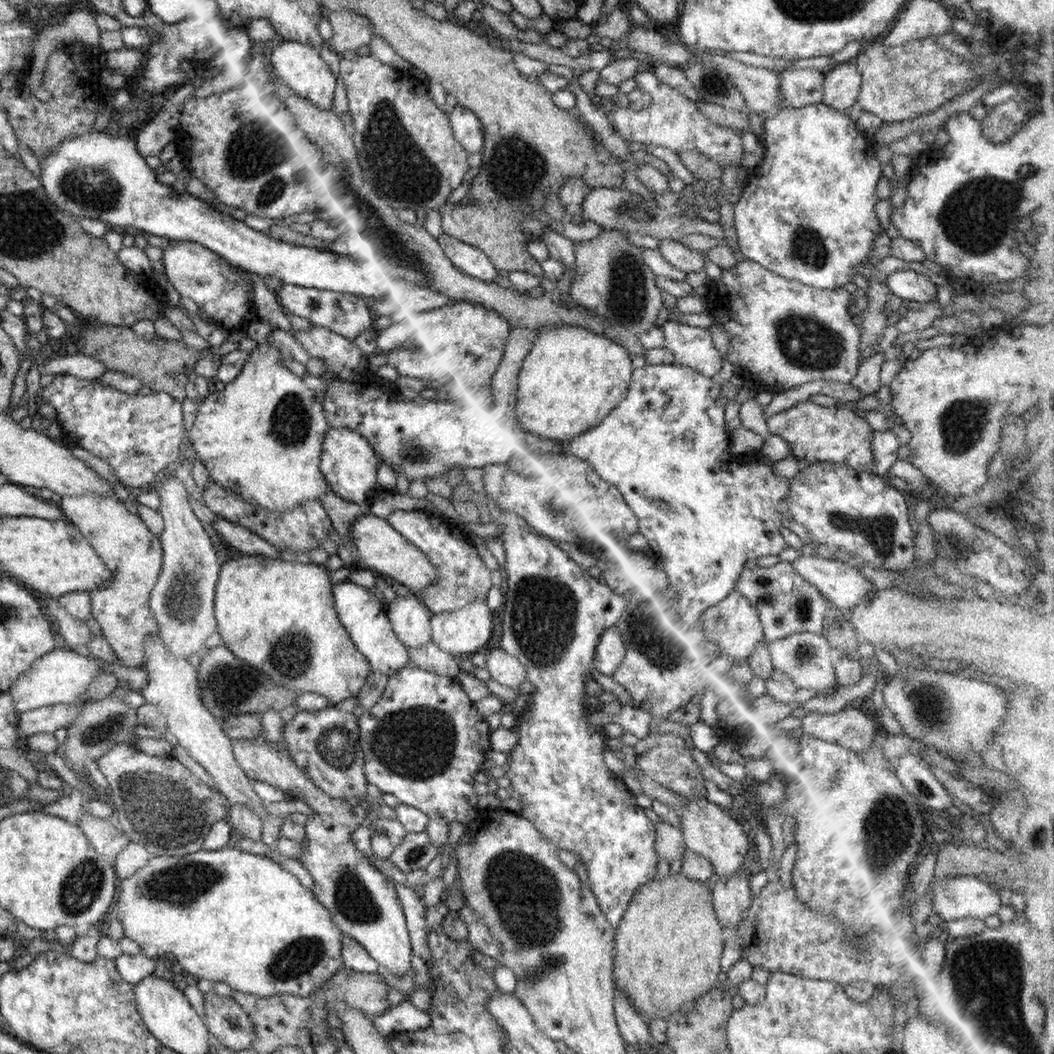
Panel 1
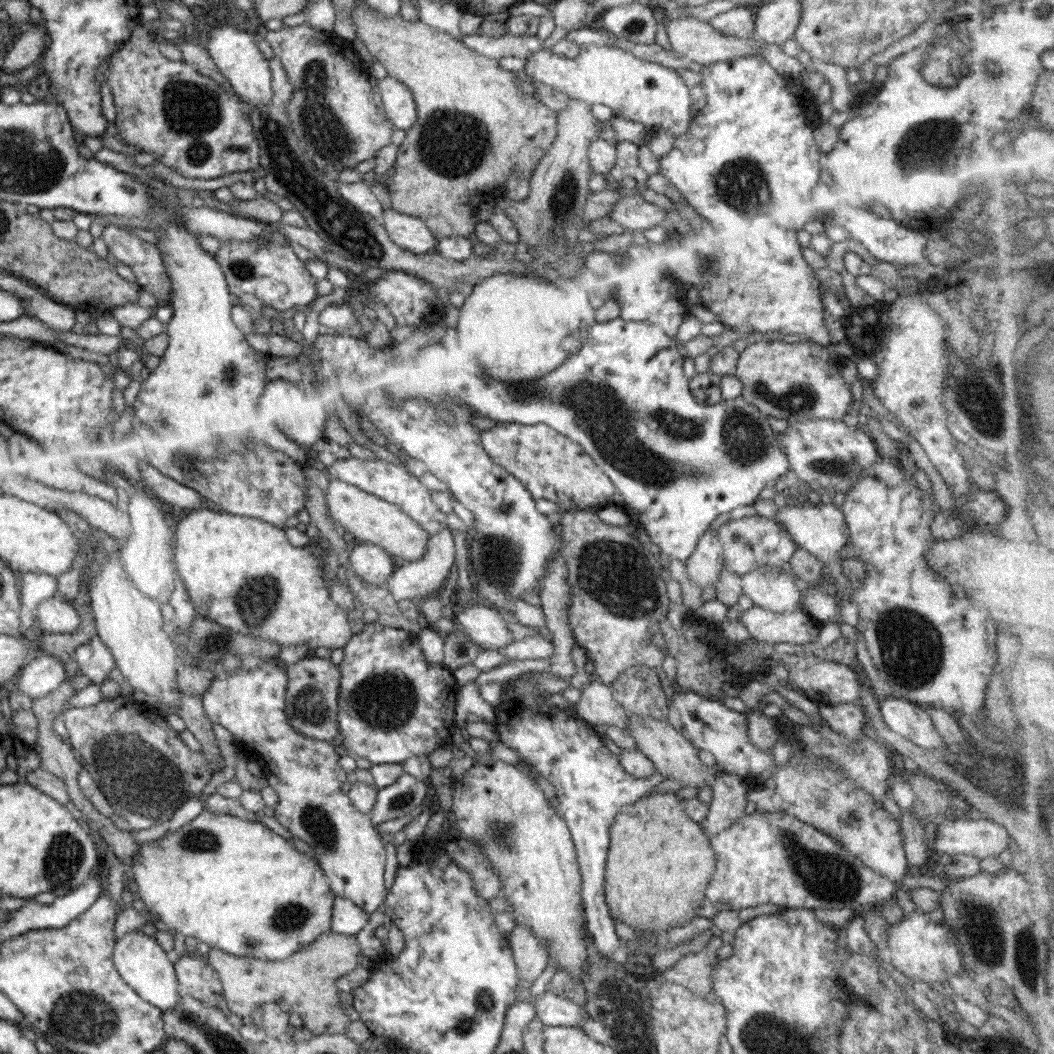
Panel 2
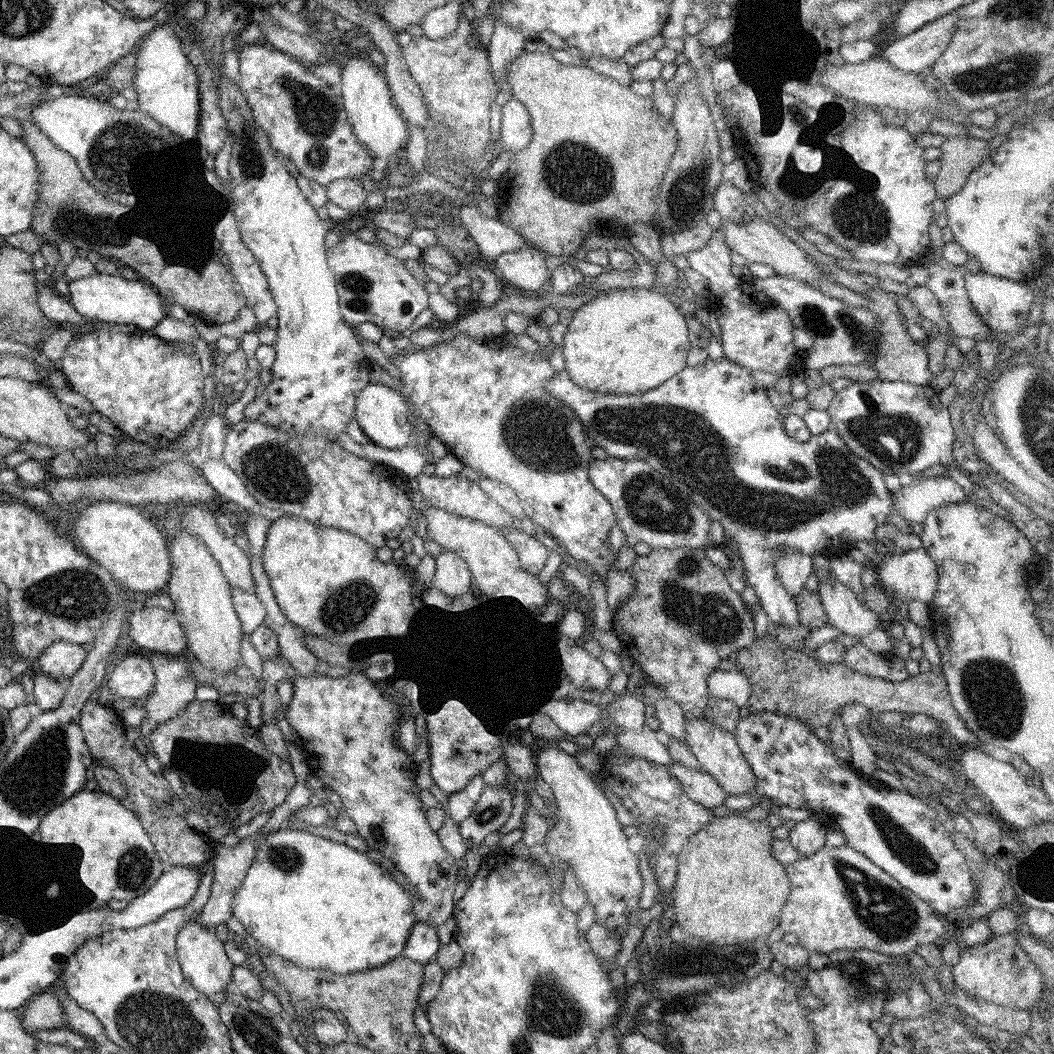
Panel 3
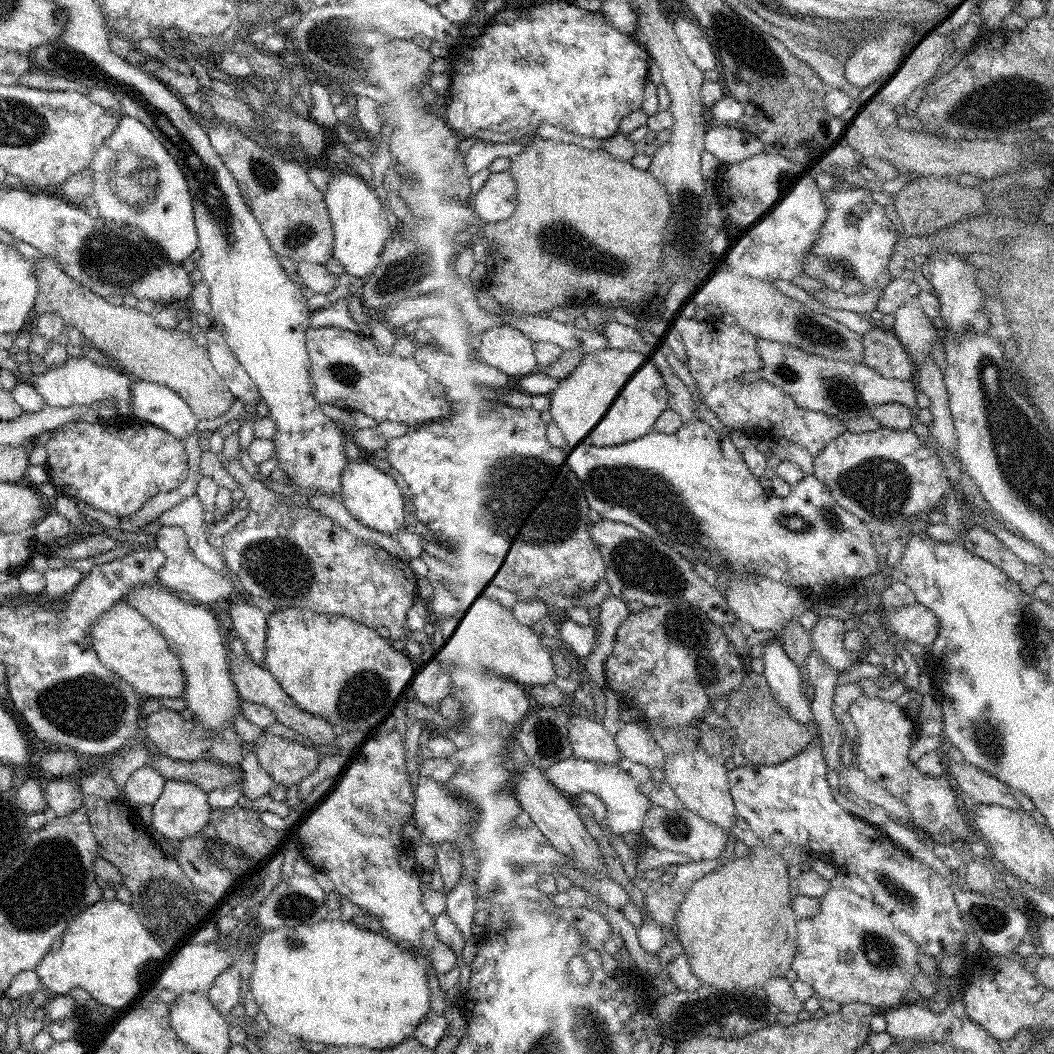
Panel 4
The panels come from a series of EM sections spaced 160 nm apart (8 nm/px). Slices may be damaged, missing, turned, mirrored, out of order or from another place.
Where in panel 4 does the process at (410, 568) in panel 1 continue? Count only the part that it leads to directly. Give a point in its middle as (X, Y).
(501, 646)

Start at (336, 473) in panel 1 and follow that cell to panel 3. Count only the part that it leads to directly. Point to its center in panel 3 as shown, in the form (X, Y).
(383, 414)

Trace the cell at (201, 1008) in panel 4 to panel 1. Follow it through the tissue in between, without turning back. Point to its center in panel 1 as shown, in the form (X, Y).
(170, 1019)

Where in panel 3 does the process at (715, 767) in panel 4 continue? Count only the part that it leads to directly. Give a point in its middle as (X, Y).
(719, 753)

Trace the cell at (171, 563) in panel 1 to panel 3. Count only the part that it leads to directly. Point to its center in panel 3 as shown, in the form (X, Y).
(252, 611)

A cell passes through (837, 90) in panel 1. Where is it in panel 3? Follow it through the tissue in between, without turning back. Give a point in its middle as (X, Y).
(912, 53)

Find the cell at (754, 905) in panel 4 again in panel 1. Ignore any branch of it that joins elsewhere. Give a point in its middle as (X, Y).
(668, 948)

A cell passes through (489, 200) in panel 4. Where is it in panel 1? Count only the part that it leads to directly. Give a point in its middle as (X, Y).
(467, 126)

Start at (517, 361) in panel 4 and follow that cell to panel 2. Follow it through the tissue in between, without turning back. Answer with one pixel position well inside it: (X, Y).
(409, 232)

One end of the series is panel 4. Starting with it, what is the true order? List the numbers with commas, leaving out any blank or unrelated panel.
4, 3, 2, 1

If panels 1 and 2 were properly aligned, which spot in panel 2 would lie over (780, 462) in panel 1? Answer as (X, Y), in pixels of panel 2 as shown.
(742, 407)

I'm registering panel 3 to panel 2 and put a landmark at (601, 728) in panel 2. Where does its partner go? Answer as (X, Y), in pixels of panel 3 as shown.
(677, 761)

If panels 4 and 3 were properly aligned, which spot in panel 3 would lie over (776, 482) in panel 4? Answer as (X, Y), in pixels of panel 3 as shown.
(795, 432)

